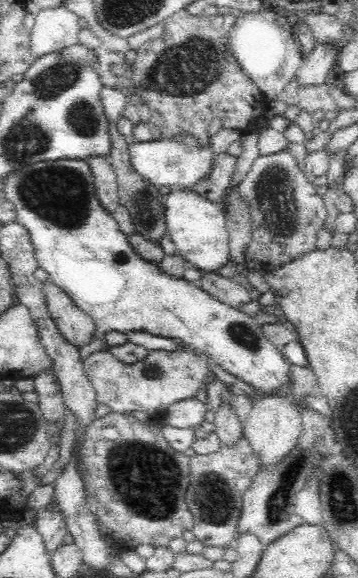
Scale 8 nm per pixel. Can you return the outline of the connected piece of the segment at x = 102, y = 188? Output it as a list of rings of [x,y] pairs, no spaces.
[[[93,159],[87,163],[94,178],[97,200],[101,208],[112,217],[119,207],[115,173],[107,160]]]

